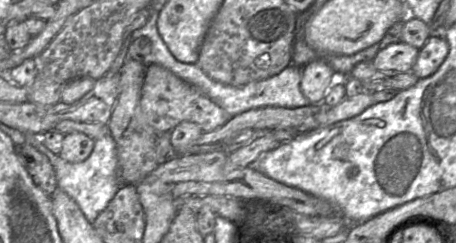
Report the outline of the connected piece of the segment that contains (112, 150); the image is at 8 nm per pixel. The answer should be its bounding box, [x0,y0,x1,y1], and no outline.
[24,134,123,224]

